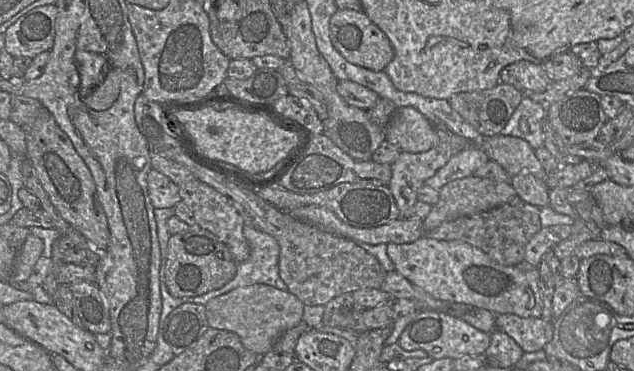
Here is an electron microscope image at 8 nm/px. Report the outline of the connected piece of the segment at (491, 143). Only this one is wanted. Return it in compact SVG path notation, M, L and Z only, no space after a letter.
M502 134L484 137L480 148L511 177L520 173L531 173L544 182L548 177L535 155L535 150L522 138Z

